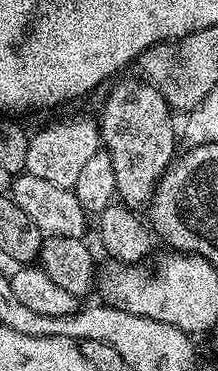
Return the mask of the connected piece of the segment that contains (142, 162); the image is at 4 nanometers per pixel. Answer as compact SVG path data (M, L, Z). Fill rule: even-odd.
M129 79L115 86L108 95L101 117L99 116L100 138L105 150L110 153L110 160L113 161L114 177L117 181L115 190L124 206L132 209L139 209L141 205L146 206L155 193L160 177L176 156L175 145L179 142L179 135L177 123L175 127L173 118L174 112L161 97L160 91L146 80Z

